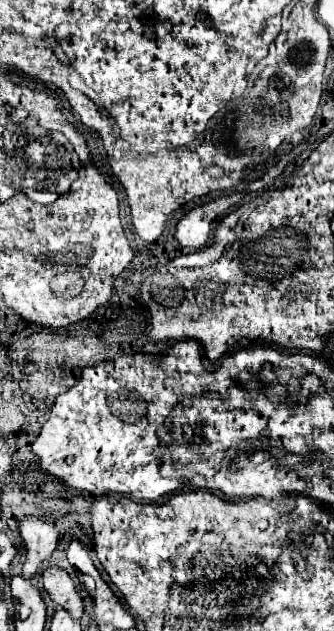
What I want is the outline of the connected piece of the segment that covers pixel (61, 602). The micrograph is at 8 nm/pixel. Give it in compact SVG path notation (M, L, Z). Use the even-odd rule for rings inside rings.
M47 568L43 572L43 584L59 610L67 610L69 614L83 614L83 598L79 596L67 572L59 568Z

